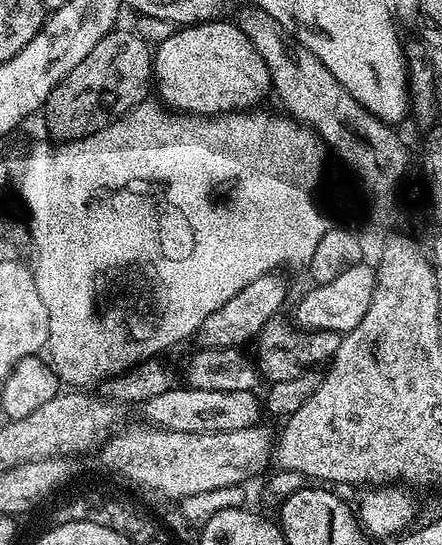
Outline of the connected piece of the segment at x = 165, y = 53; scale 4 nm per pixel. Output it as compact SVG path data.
M224 19L200 21L197 25L185 25L176 28L158 46L153 49L153 89L159 92L158 100L166 108L180 113L198 113L214 115L247 111L272 92L271 76L265 67L265 59L257 55L257 47L239 29L238 24L231 25Z

